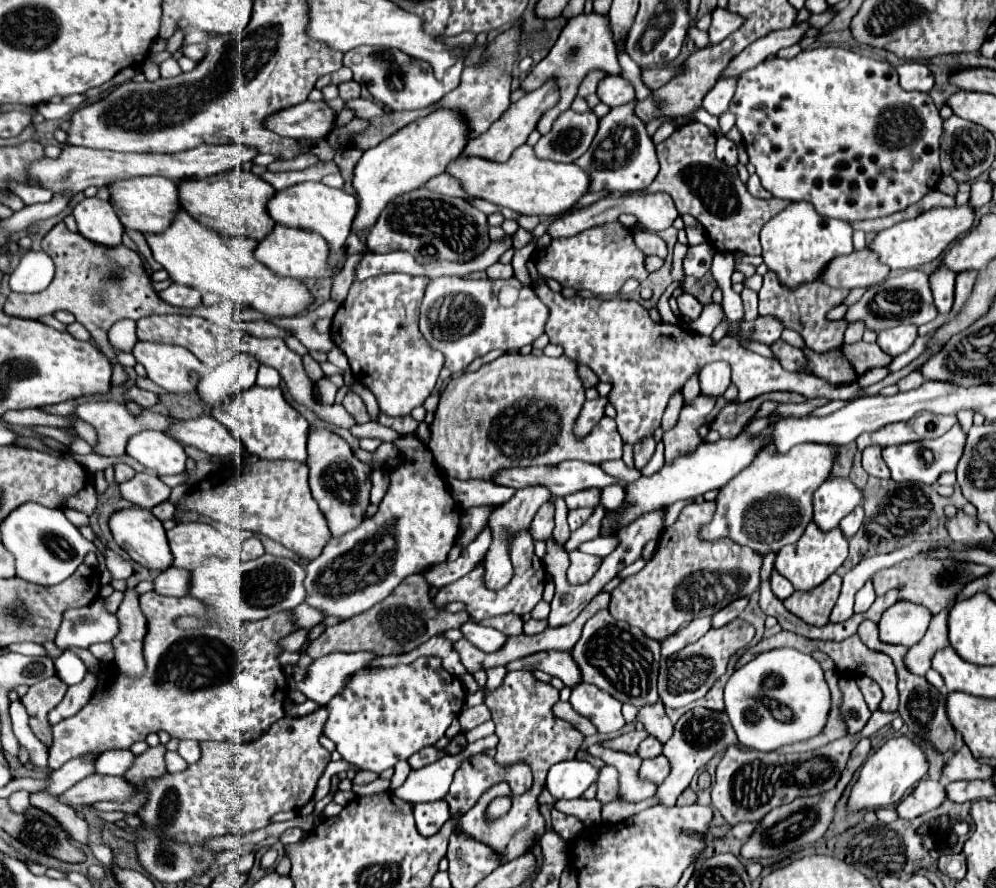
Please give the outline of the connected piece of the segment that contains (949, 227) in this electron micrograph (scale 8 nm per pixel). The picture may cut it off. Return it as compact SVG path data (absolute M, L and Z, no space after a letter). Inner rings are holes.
M965 203L965 205L955 205L951 209L947 207L935 207L929 209L925 213L921 213L919 217L901 221L897 225L893 225L891 229L881 231L875 241L871 243L871 249L879 253L881 263L885 263L887 267L891 267L893 271L897 269L915 269L919 265L931 263L935 261L951 241L955 241L957 237L965 235L975 223L975 207Z

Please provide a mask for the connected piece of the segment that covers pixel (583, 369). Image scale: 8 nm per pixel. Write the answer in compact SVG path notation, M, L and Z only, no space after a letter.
M579 365L579 369L577 369L577 373L579 373L579 377L583 379L583 385L585 387L595 387L597 383L599 383L599 379L597 379L597 375L587 367L587 365Z

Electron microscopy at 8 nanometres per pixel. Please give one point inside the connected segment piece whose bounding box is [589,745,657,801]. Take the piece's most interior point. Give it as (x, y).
(633, 788)

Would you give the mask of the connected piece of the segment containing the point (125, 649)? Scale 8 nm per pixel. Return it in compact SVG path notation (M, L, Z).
M133 587L125 589L123 603L117 611L119 633L111 639L115 649L115 665L131 677L139 677L145 671L145 661L141 655L143 639L147 635L147 619L139 607L139 595Z

